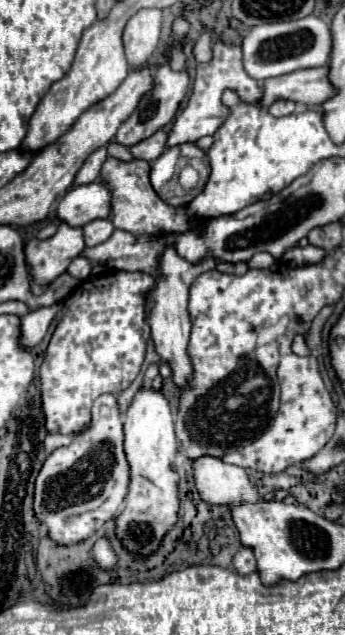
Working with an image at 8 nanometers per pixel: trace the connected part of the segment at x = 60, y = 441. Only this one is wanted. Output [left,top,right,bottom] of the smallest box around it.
[44,433,80,453]

